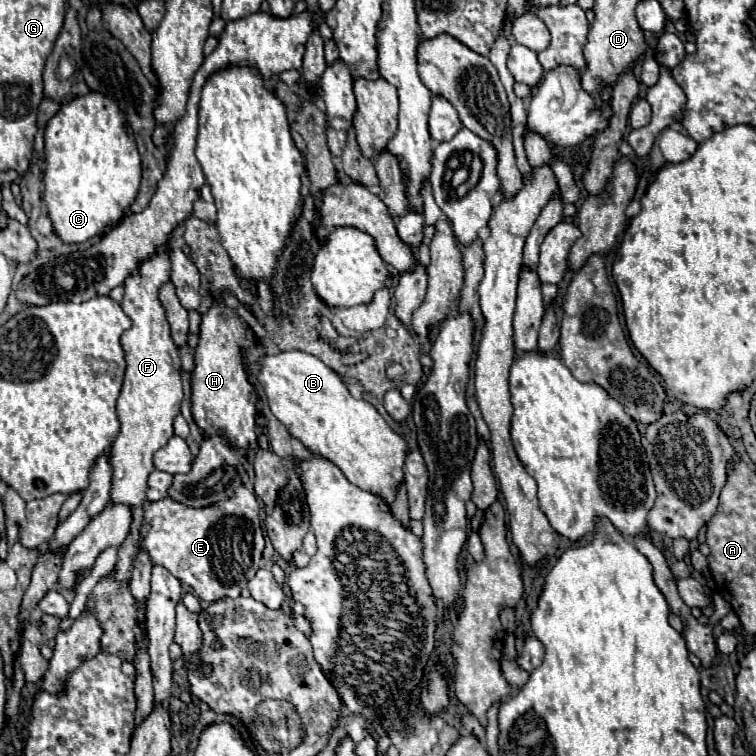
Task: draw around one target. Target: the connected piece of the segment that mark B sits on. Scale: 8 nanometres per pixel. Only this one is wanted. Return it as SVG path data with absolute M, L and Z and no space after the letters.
M292 350L266 356L258 380L264 384L272 414L288 426L308 450L332 460L360 490L368 490L394 504L398 488L404 480L402 466L408 446L378 410L364 398L354 398L340 376L312 354Z

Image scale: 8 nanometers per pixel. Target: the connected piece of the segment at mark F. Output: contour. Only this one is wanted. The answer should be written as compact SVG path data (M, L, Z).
M164 246L156 250L150 258L142 260L136 268L134 274L130 274L124 282L124 302L122 310L132 318L132 326L122 334L120 342L126 352L126 376L124 376L124 386L118 398L118 420L120 420L120 432L112 444L112 456L110 462L114 466L114 482L112 482L112 492L110 500L112 502L124 502L130 504L132 508L140 508L146 500L146 480L148 474L154 470L152 464L152 454L164 446L172 436L174 436L174 418L180 414L180 402L182 402L182 380L180 380L180 354L178 348L174 346L170 338L170 326L166 320L166 310L164 304L160 302L160 288L170 280L170 248Z

